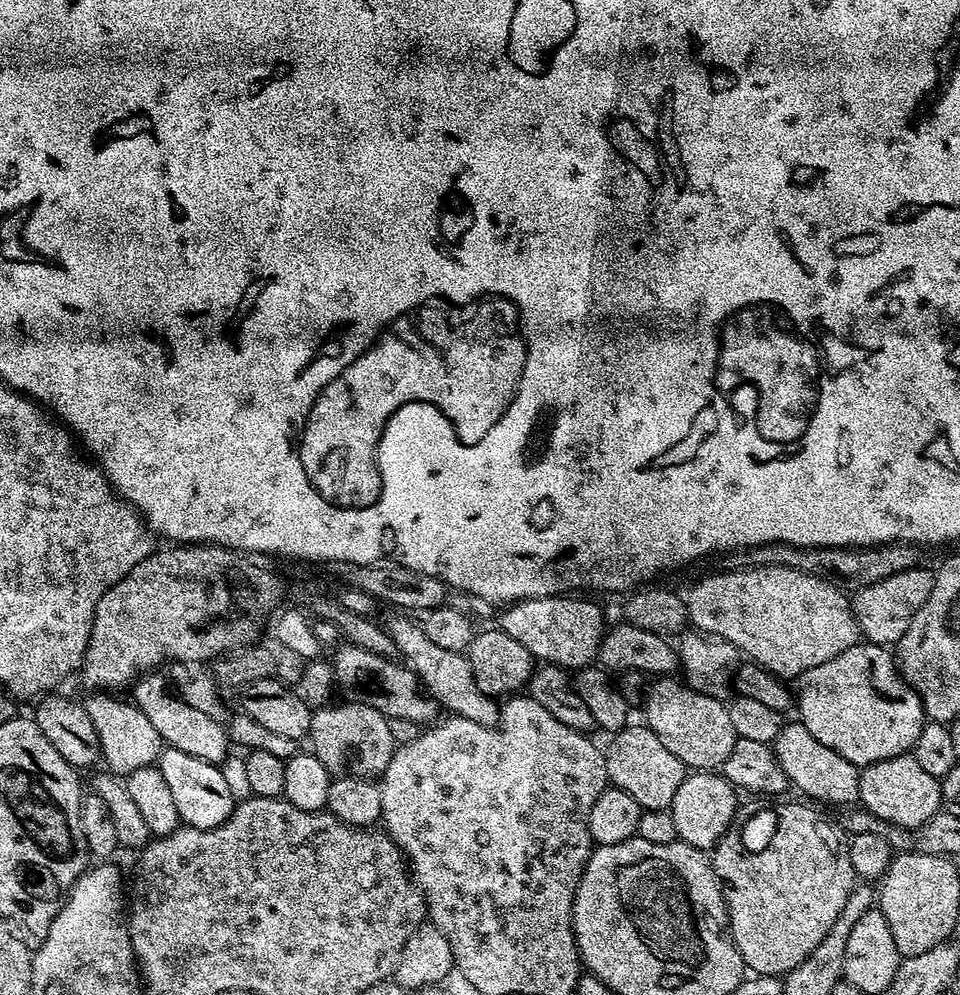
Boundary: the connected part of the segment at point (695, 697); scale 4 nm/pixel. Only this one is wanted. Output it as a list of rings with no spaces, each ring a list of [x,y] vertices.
[[[660,678],[649,687],[643,701],[643,723],[658,736],[658,742],[683,762],[688,770],[720,770],[737,742],[728,704],[694,690],[683,679]]]

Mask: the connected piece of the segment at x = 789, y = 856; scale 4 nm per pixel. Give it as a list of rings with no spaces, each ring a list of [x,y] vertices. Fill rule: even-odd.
[[[807,803],[804,804],[780,804],[773,812],[754,813],[741,828],[739,826],[729,828],[724,833],[724,837],[720,839],[720,843],[710,852],[712,869],[717,878],[720,879],[720,889],[724,891],[724,905],[728,908],[729,933],[732,941],[736,943],[738,954],[742,954],[745,969],[756,976],[783,977],[790,970],[797,968],[812,953],[814,946],[818,946],[818,942],[822,942],[822,938],[826,938],[826,934],[830,934],[830,926],[834,926],[834,922],[838,922],[838,914],[842,914],[846,900],[850,898],[853,888],[858,883],[854,866],[850,866],[850,854],[841,829],[833,821],[832,825],[830,821],[823,820],[814,809],[807,808],[807,806],[812,806]]]

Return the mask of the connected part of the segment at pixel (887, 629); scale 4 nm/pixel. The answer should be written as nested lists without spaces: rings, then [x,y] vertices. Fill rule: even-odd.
[[[917,566],[890,574],[890,578],[882,578],[882,582],[874,582],[854,593],[851,597],[852,613],[860,627],[860,635],[867,643],[885,646],[900,643],[902,634],[906,634],[910,622],[914,622],[914,614],[918,614],[922,602],[930,598],[930,590],[934,586],[933,569],[924,567]]]

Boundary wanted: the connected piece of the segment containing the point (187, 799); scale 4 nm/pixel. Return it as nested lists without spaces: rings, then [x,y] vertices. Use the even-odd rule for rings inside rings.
[[[165,747],[161,751],[158,767],[162,778],[170,785],[174,802],[178,805],[181,821],[190,828],[217,828],[226,818],[230,818],[234,807],[232,788],[224,777],[224,768],[202,762],[194,754],[182,754],[182,750]]]

